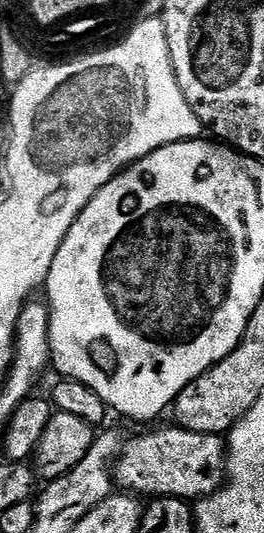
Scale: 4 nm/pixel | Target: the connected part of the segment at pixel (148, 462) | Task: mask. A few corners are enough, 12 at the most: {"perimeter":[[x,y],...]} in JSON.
{"perimeter":[[180,426],[124,445],[118,489],[196,502],[227,479],[220,435]]}

